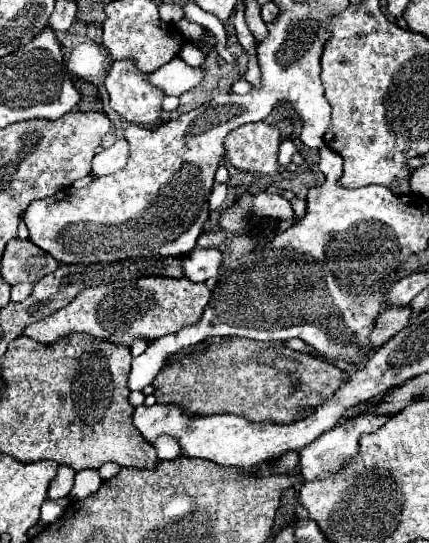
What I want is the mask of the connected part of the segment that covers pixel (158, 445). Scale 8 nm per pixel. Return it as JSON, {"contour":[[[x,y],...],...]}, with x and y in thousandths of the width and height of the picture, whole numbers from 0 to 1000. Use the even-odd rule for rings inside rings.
{"contour":[[[378,799],[378,803],[368,803],[368,807],[354,814],[354,821],[359,821],[359,829],[364,829],[364,836],[368,836],[373,847],[410,847],[415,840],[424,840],[420,814],[415,814],[415,807],[406,807],[406,803]]]}

